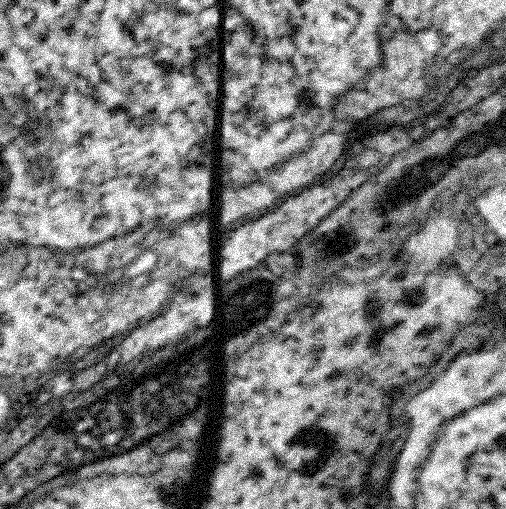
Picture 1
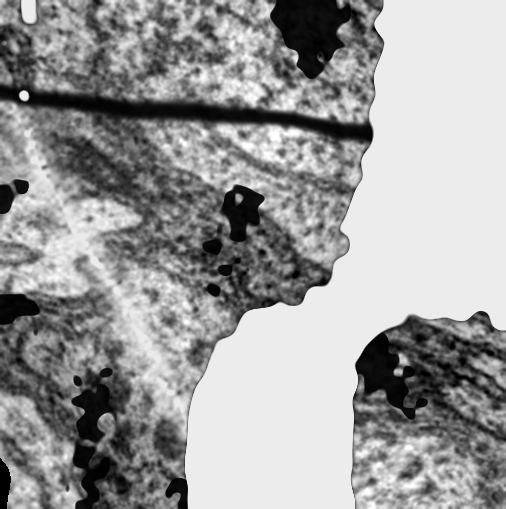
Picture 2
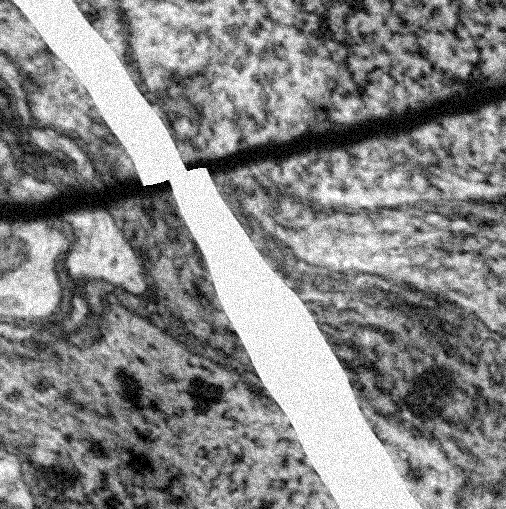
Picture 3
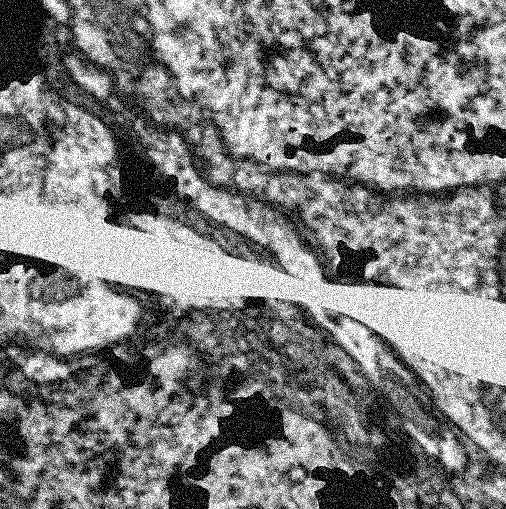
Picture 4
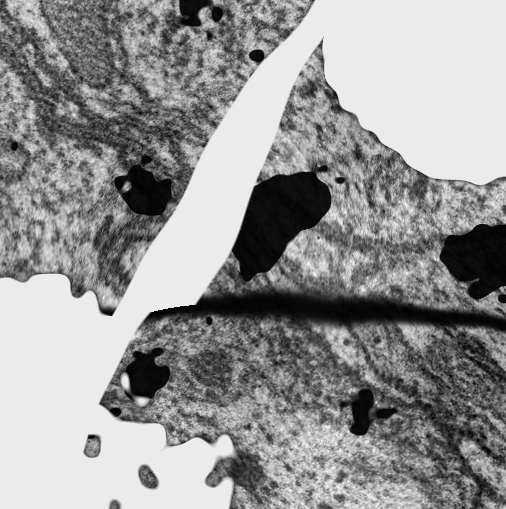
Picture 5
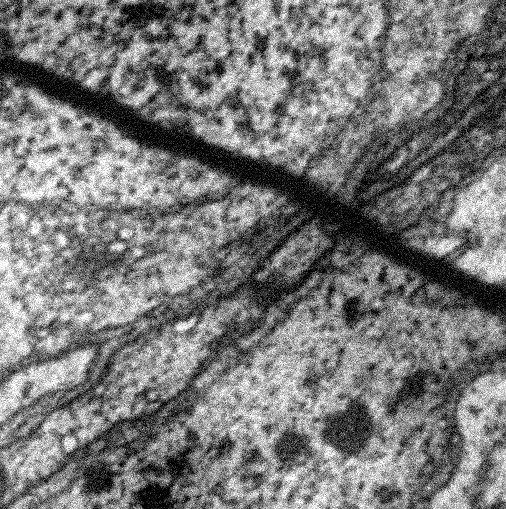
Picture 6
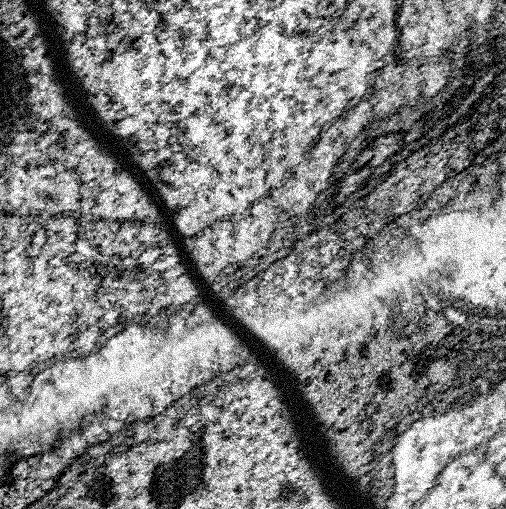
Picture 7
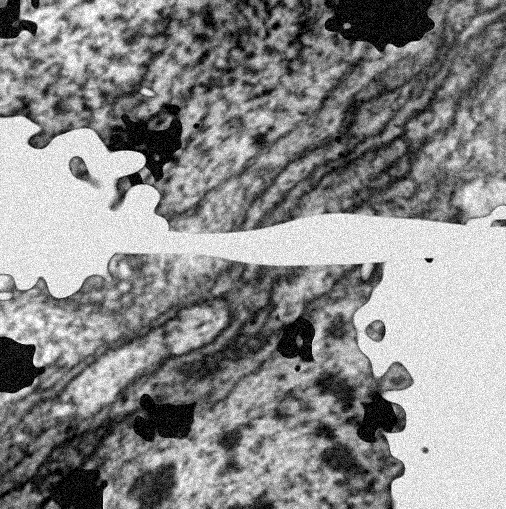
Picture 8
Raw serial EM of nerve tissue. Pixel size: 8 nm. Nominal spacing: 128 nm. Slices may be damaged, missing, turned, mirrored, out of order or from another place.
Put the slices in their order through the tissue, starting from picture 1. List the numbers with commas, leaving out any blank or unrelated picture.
1, 8, 7, 6, 2, 3, 4, 5

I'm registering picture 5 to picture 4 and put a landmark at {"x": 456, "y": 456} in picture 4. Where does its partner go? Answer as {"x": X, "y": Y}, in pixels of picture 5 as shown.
{"x": 505, "y": 408}

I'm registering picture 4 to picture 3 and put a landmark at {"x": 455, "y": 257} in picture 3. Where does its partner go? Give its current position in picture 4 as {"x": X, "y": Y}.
{"x": 431, "y": 265}

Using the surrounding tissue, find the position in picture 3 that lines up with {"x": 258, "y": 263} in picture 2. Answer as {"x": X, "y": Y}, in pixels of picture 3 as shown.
{"x": 214, "y": 319}

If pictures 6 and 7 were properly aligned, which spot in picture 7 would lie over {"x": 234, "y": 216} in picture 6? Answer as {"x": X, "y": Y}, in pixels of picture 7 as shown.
{"x": 212, "y": 252}

